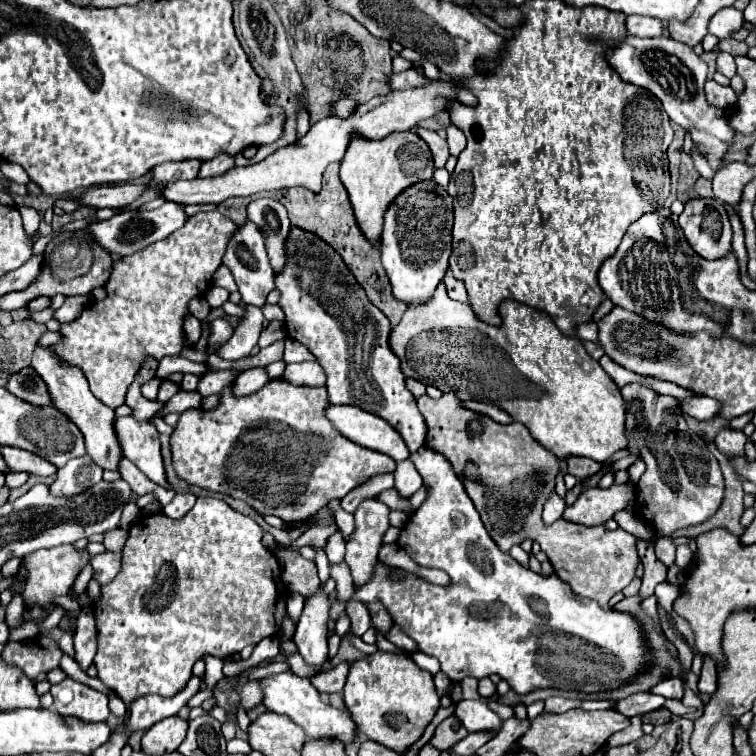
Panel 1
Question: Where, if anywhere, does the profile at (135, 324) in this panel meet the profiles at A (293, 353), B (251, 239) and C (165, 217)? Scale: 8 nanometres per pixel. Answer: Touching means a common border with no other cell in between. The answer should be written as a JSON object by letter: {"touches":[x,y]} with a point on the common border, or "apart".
{"A":"apart","B":{"touches":[226,245]},"C":{"touches":[156,241]}}

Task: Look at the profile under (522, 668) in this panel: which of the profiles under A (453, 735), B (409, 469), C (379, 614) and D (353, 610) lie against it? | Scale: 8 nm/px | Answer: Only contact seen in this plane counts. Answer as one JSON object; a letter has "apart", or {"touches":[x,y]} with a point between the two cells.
{"A":"apart","B":{"touches":[418,469]},"C":{"touches":[384,608]},"D":{"touches":[356,599]}}

